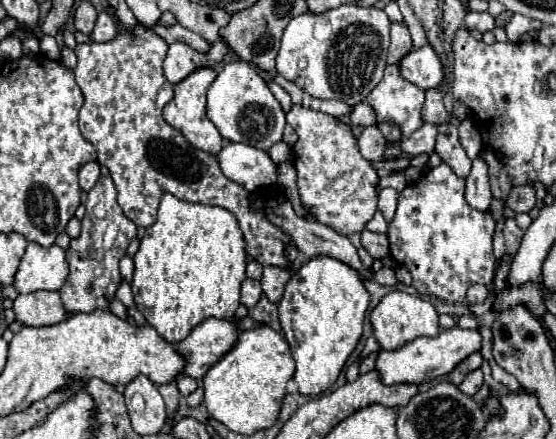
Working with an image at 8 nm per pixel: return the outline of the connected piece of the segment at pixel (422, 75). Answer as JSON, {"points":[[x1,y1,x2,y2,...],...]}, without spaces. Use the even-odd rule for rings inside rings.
{"points":[[431,45,413,49,399,61,401,77,419,89,435,89,443,81,443,65]]}

